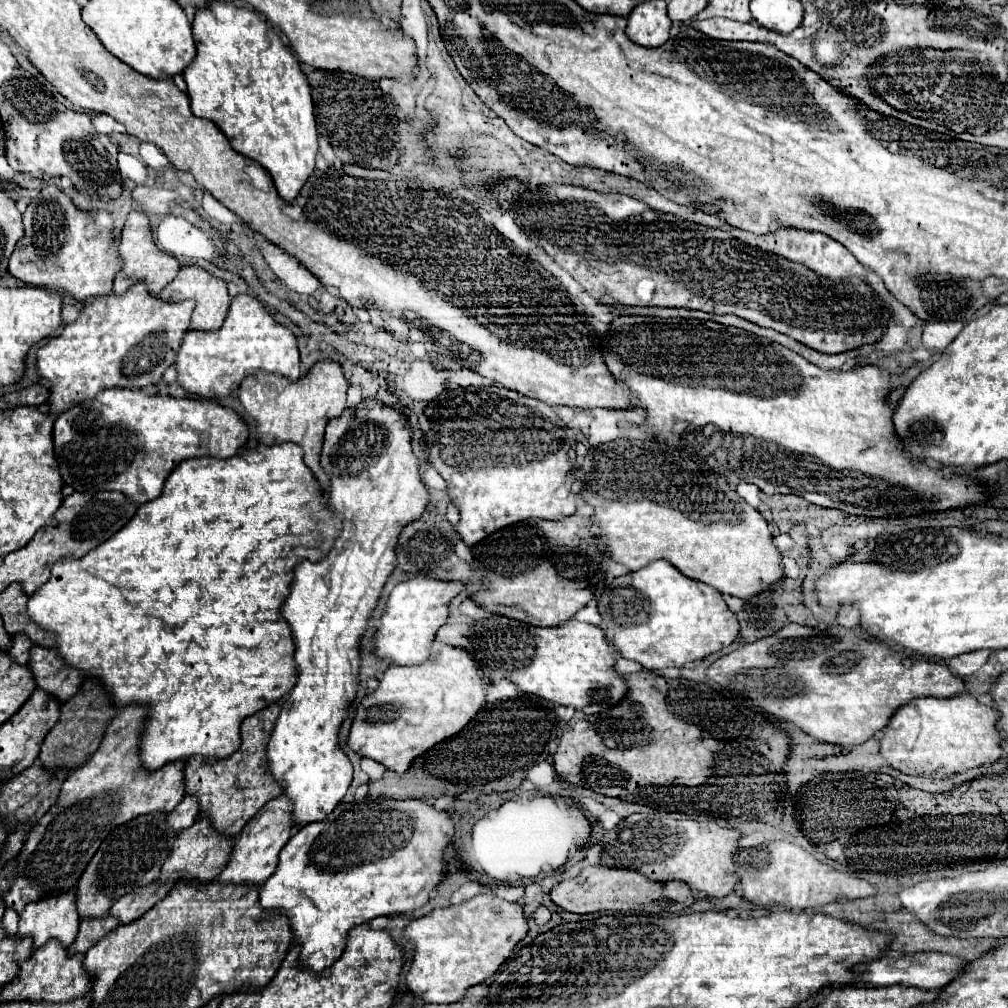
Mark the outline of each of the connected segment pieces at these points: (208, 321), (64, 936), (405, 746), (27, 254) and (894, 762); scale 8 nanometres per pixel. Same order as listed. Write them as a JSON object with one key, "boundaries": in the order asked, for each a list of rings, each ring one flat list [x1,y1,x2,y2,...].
{"boundaries":[[[184,265,180,269,180,273,162,289,158,299,160,301,186,301,186,299,196,301,196,307,194,307,194,313,190,319,190,331,204,331,204,333,218,331,222,327,226,313,228,313,228,307,230,307,226,283,222,279,212,277,208,271,204,271,198,265]],[[64,893,60,897,48,897,40,903,28,905,20,913,18,923,18,939,30,937,34,943,34,949,42,947,50,939,58,939,64,949,68,949,78,933,80,917,76,913,76,895]],[[436,641,430,657,420,665,410,667,388,667,378,679,378,687,362,697,356,709,356,717,350,727,348,747,368,759,382,763,386,769,404,773,414,757,428,751,432,745,458,733,484,705,484,681,480,679,478,665,464,653,464,649,444,645]],[[46,185,36,199,30,201,22,215,24,237,16,243,16,249,8,263,8,273,26,285,54,291,60,295,70,295,76,301,88,301,90,297,110,295,116,271,120,271,120,253,112,239,112,217,106,211,80,211,72,205,58,187]],[[968,693,948,699,918,697,898,707,890,717,880,741,880,755,894,769,920,777,946,777,984,763,994,763,1002,757,1002,737,996,731,998,717,1000,713,996,713,996,709]]]}

